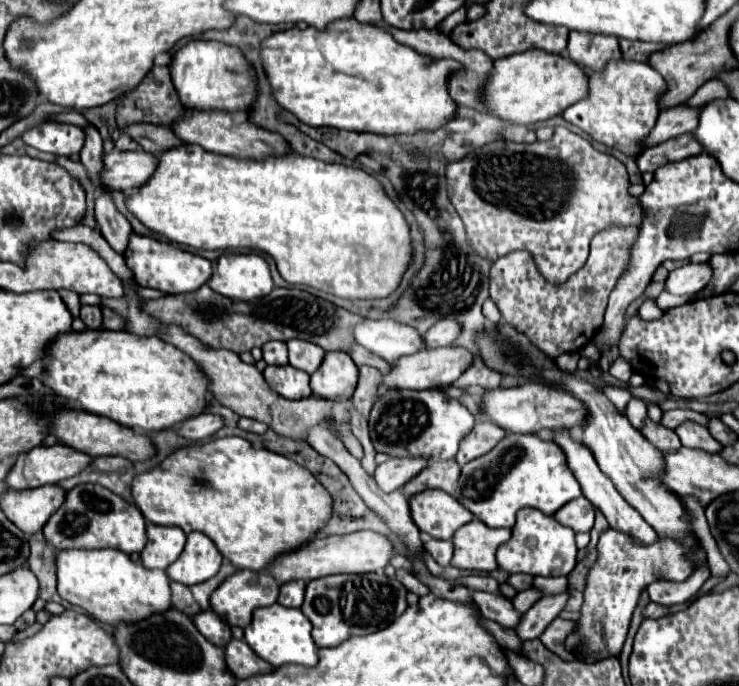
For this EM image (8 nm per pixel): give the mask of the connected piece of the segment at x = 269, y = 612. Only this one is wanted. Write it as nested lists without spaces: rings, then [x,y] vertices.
[[[272,604],[266,608],[256,608],[252,624],[244,628],[244,638],[248,646],[266,662],[272,666],[282,666],[282,664],[300,664],[300,666],[316,666],[318,656],[316,656],[316,644],[312,640],[312,624],[310,620],[302,614],[300,608],[286,608],[280,604]]]

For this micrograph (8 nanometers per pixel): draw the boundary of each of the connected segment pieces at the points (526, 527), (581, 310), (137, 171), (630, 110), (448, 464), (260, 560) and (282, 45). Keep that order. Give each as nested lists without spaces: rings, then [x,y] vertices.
[[[524,508],[516,514],[516,524],[512,528],[512,538],[508,544],[498,548],[496,558],[502,570],[508,574],[532,574],[532,576],[568,576],[576,564],[576,542],[574,530],[556,522],[554,516],[548,516],[536,508]]]
[[[608,226],[600,230],[590,242],[590,256],[586,264],[568,278],[562,286],[548,284],[532,264],[528,252],[512,252],[496,260],[490,268],[490,298],[496,302],[500,314],[520,332],[528,332],[534,344],[540,344],[548,356],[558,358],[562,352],[580,352],[604,322],[608,306],[608,292],[616,286],[624,264],[628,262],[628,244],[636,238],[634,226]]]
[[[138,150],[138,152],[110,152],[102,156],[104,168],[100,172],[100,184],[110,190],[130,192],[138,188],[152,176],[152,168],[156,168],[156,156]]]
[[[608,60],[600,72],[594,72],[588,66],[582,66],[588,76],[588,96],[578,100],[576,104],[564,110],[564,120],[578,126],[594,140],[604,142],[606,146],[614,146],[624,154],[636,158],[640,150],[640,142],[652,130],[652,124],[658,118],[656,96],[664,92],[664,78],[650,68],[646,62],[636,60]]]
[[[430,460],[420,474],[416,474],[410,482],[402,486],[402,492],[408,498],[430,488],[454,494],[458,478],[460,478],[460,466],[456,460]]]
[[[238,436],[214,438],[194,446],[176,448],[160,466],[136,474],[130,488],[134,504],[148,522],[158,526],[180,526],[186,534],[198,530],[212,538],[222,556],[236,568],[256,572],[264,570],[272,556],[294,550],[308,538],[314,538],[330,518],[332,506],[328,490],[306,468],[266,448],[254,448],[248,440]]]
[[[354,18],[330,22],[324,30],[308,26],[304,30],[290,28],[276,32],[260,44],[262,68],[268,76],[270,90],[278,106],[292,112],[308,126],[330,126],[354,132],[374,134],[412,134],[420,128],[440,128],[456,110],[454,100],[448,96],[448,72],[460,68],[454,60],[432,60],[420,56],[408,46],[398,44],[386,30],[372,24],[360,24]]]

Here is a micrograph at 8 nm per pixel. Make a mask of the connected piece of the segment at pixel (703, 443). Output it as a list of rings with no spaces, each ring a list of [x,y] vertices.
[[[686,420],[686,422],[682,422],[674,432],[678,434],[680,442],[682,442],[684,446],[688,446],[688,448],[694,446],[694,448],[704,448],[704,450],[708,450],[708,452],[720,452],[720,450],[722,450],[722,444],[716,442],[716,440],[710,436],[708,428],[702,426],[702,424],[698,424],[698,422]]]

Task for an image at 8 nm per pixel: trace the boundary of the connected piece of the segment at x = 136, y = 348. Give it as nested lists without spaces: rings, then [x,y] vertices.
[[[84,330],[84,332],[66,332],[56,336],[42,354],[44,364],[44,386],[50,388],[58,398],[84,408],[86,412],[106,416],[122,426],[140,432],[156,432],[172,428],[186,418],[204,410],[206,394],[206,376],[192,362],[190,356],[174,348],[172,344],[160,338],[140,338],[132,336],[126,330]]]

